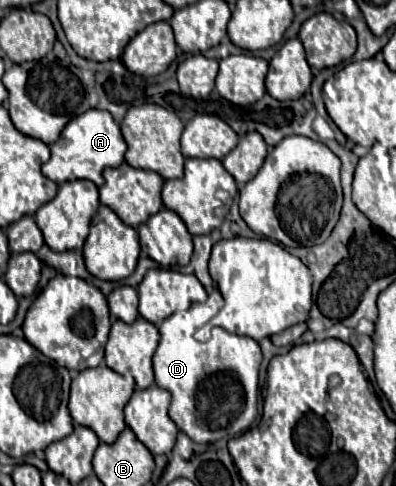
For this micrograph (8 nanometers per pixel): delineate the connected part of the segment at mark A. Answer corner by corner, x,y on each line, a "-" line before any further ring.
89,109
77,117
73,117
61,137
51,145
51,159
41,167
43,175
49,177
55,183
75,181
75,179
89,179
97,187
105,183
103,169
105,167
119,167
123,163
127,147
123,141
123,135
119,131
119,125
113,121
109,111
103,109

